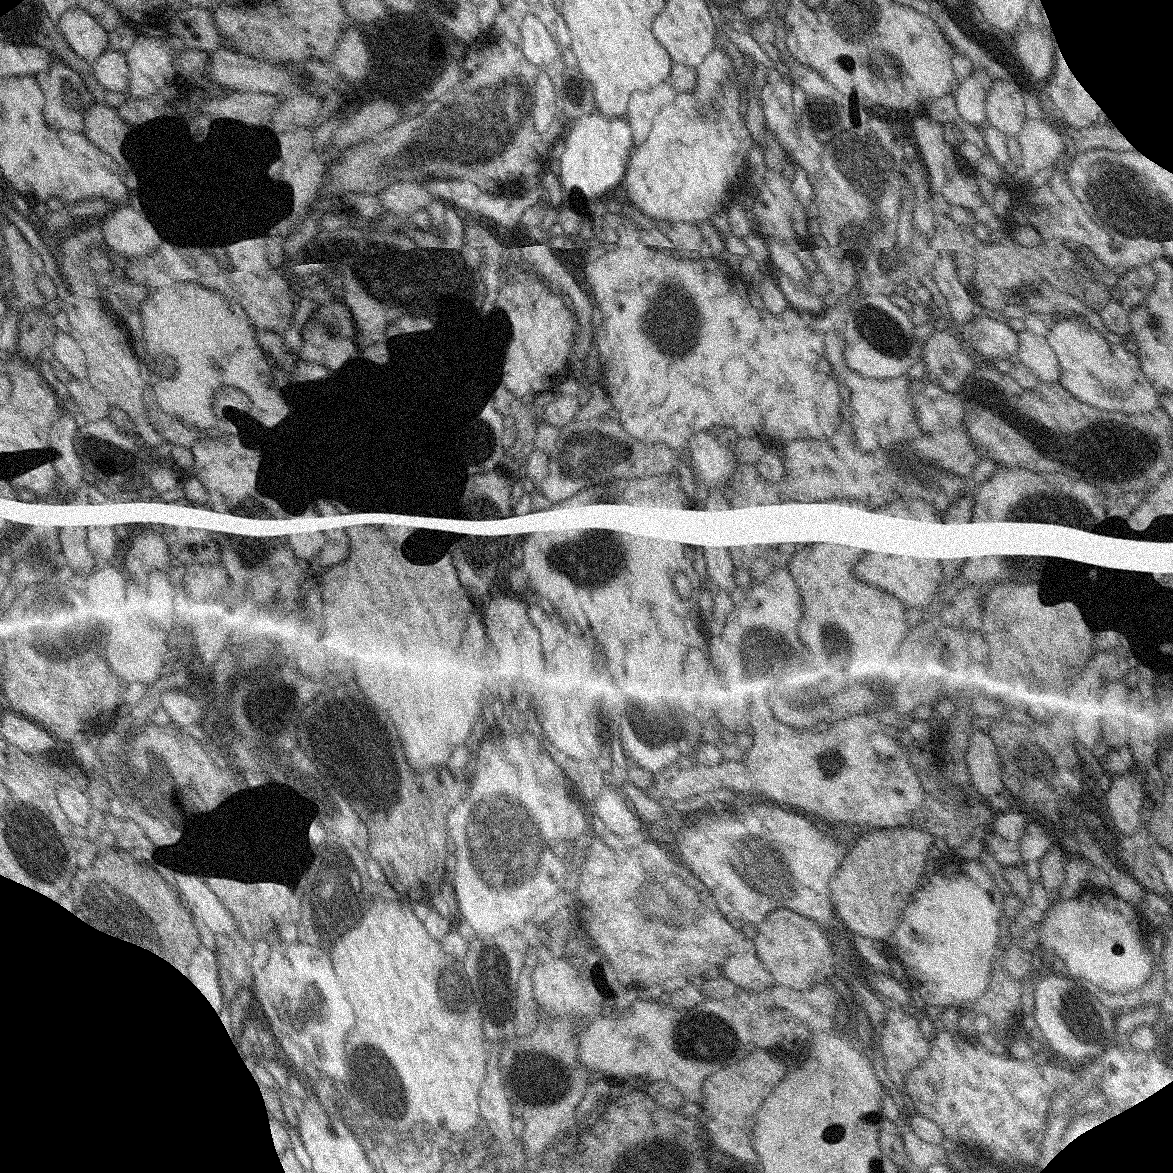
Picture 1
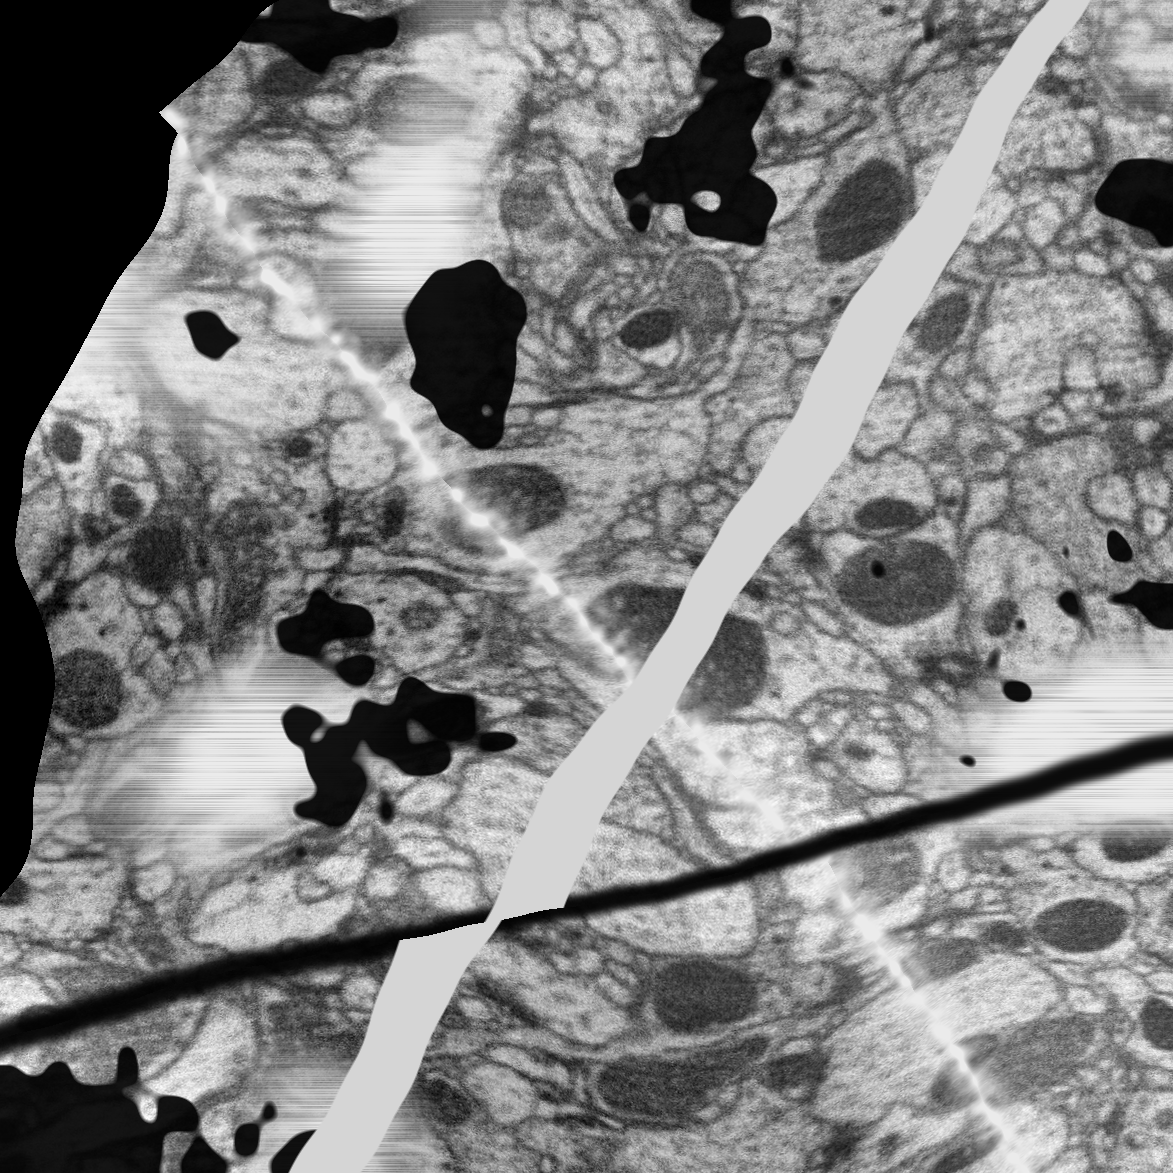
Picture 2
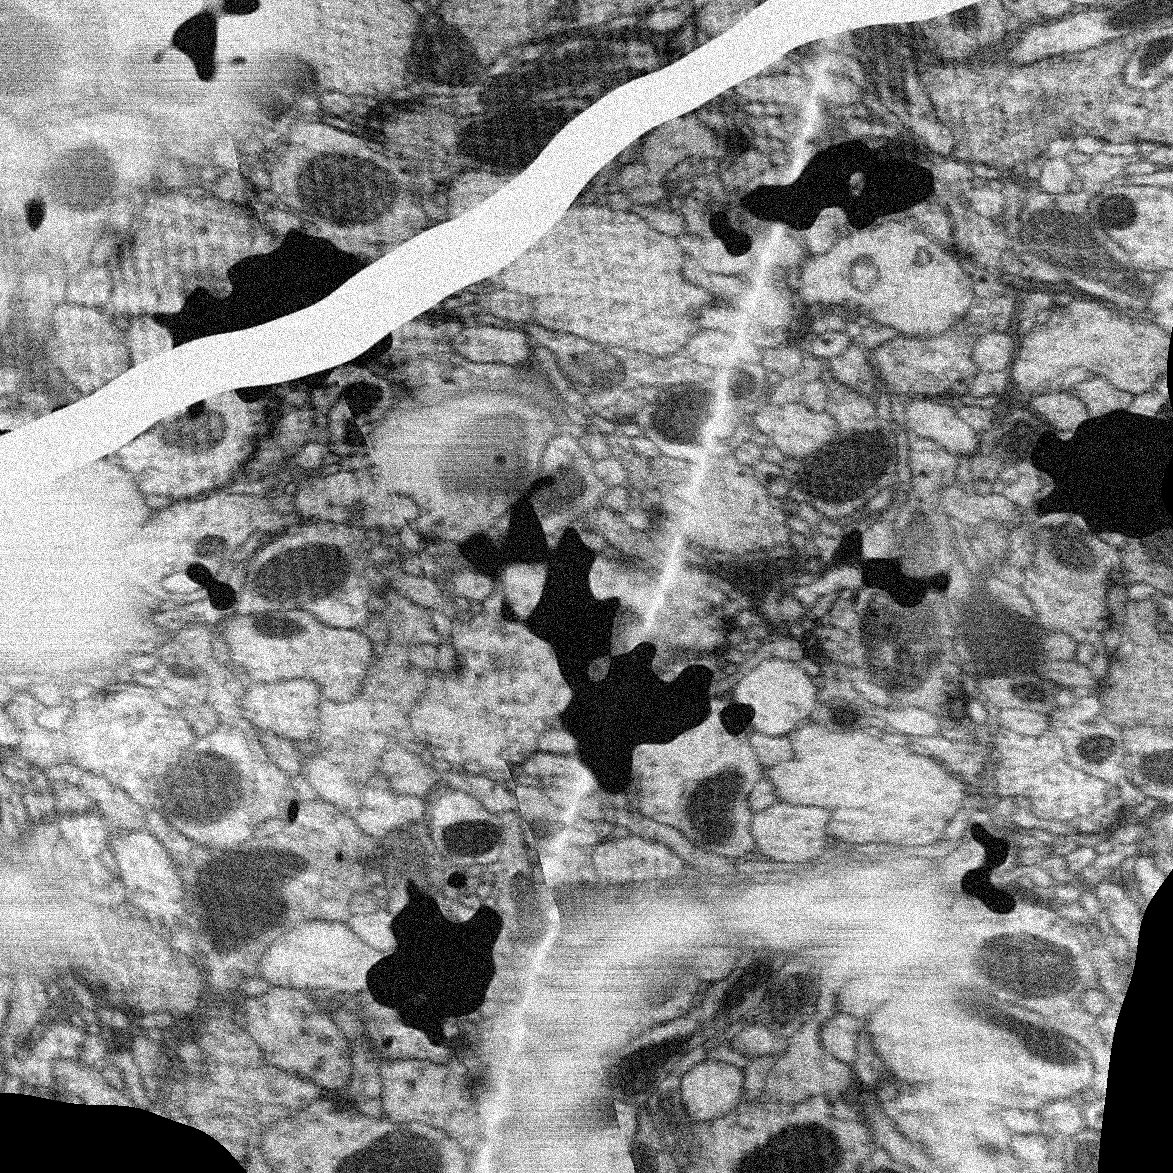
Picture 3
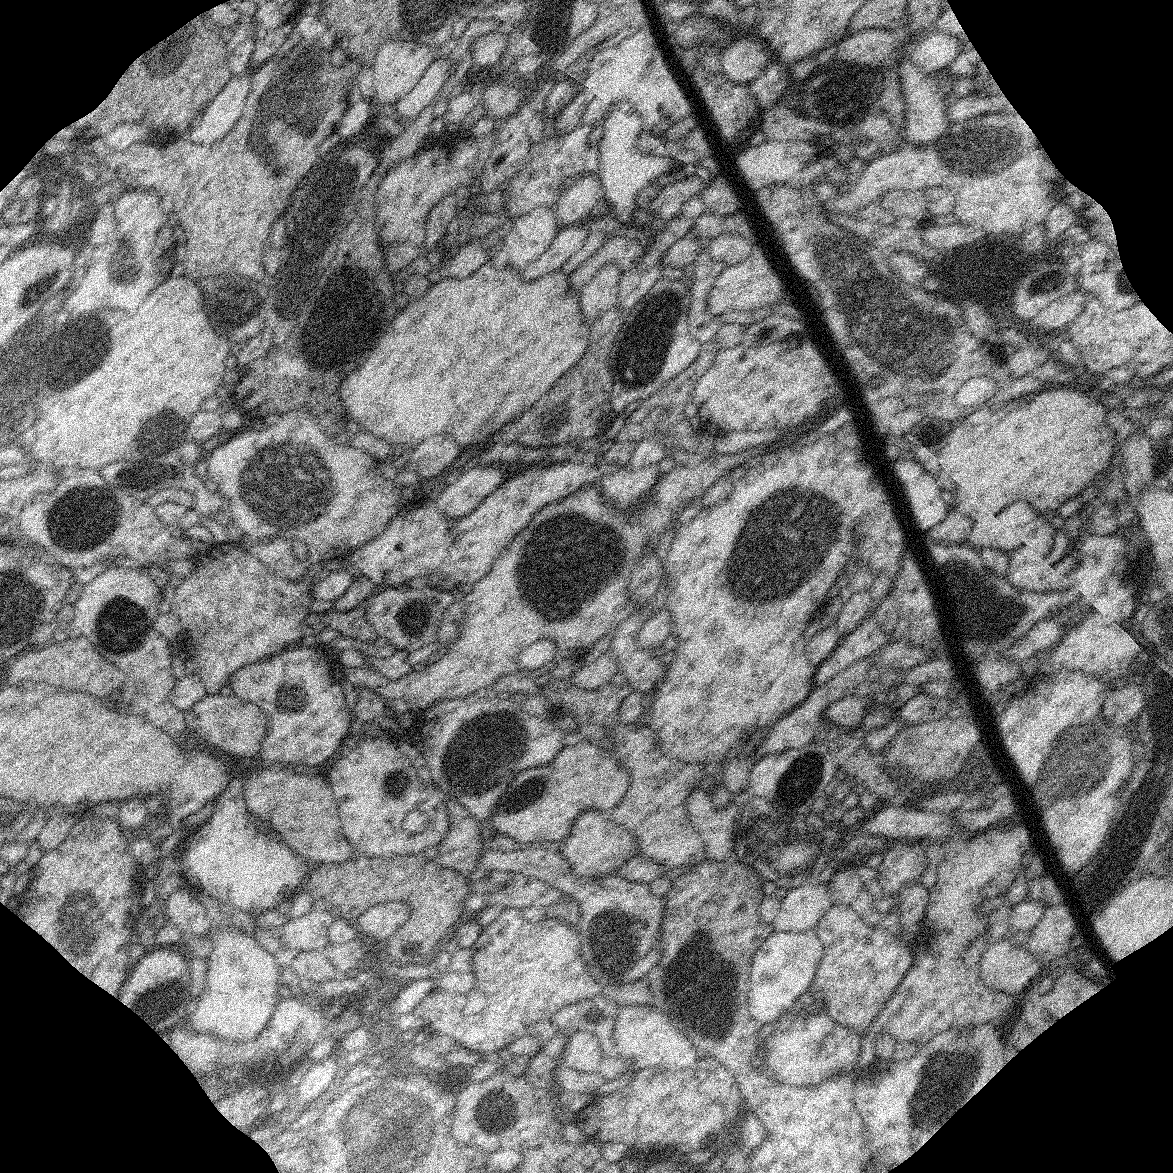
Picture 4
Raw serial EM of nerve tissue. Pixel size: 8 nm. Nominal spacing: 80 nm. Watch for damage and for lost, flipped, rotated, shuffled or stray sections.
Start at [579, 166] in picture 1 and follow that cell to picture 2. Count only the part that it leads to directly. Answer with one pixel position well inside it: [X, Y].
[360, 458]

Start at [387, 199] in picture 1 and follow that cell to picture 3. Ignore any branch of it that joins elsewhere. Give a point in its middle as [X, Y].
[878, 541]

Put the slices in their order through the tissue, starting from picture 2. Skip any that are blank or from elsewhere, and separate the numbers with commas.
2, 4, 3, 1

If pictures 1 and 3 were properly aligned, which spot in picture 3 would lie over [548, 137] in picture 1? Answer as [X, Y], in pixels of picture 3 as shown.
[836, 667]

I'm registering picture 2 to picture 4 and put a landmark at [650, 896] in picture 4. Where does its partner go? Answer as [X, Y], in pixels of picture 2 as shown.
[827, 324]

